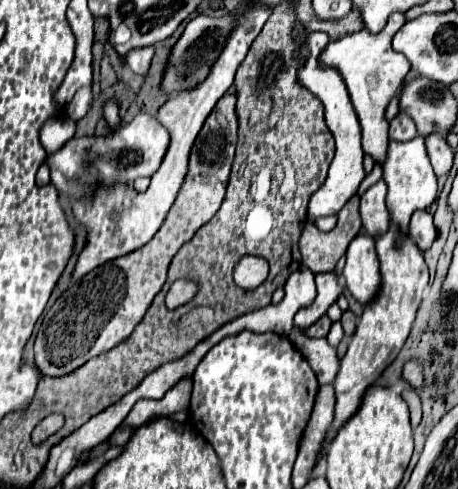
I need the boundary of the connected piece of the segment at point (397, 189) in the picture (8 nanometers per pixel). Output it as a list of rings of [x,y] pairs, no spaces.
[[[416,136],[408,142],[390,142],[388,158],[384,162],[384,182],[388,186],[388,210],[390,210],[390,224],[396,226],[402,234],[408,234],[410,216],[416,210],[428,210],[436,200],[436,176],[430,166],[424,136]]]

